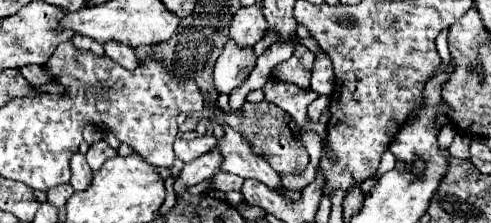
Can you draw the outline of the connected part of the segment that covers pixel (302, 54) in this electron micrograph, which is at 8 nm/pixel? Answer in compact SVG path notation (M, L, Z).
M302 44L294 46L294 54L290 60L286 60L284 64L278 66L278 70L274 70L276 76L280 76L280 72L284 72L282 82L290 82L296 84L298 88L308 90L310 88L310 72L314 66L314 52L306 50Z

